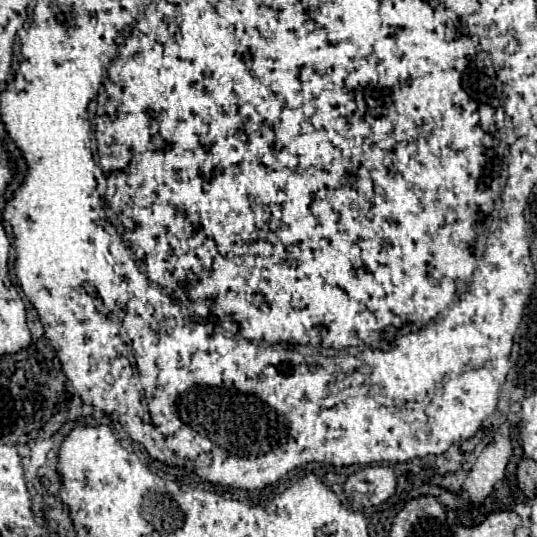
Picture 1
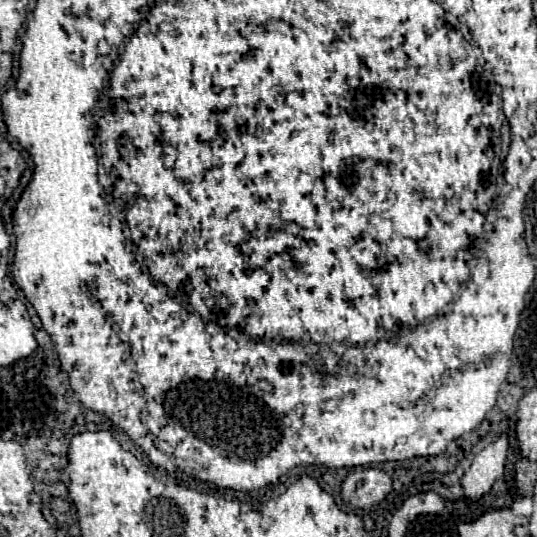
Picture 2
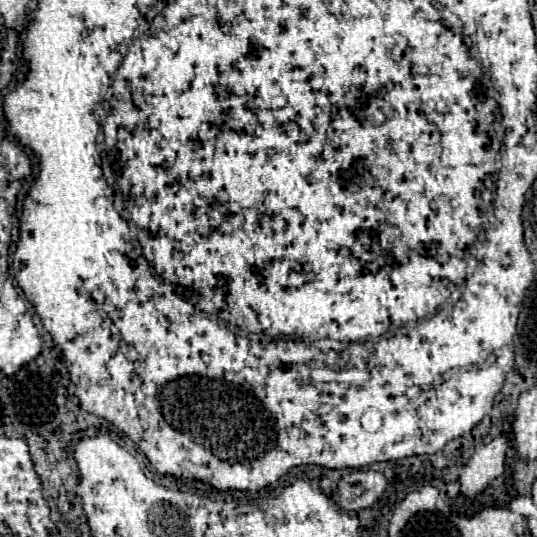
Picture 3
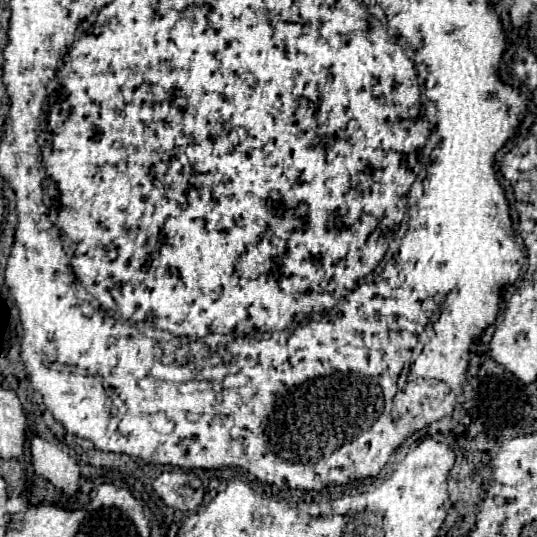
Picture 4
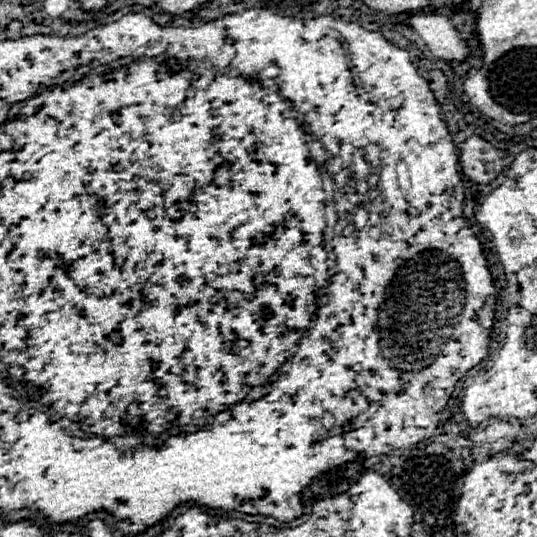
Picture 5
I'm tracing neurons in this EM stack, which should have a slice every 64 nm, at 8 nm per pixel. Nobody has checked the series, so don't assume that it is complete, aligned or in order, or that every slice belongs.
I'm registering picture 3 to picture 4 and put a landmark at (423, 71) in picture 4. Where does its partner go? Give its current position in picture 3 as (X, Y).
(113, 71)

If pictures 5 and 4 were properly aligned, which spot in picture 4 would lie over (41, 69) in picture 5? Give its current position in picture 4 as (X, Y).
(45, 64)

